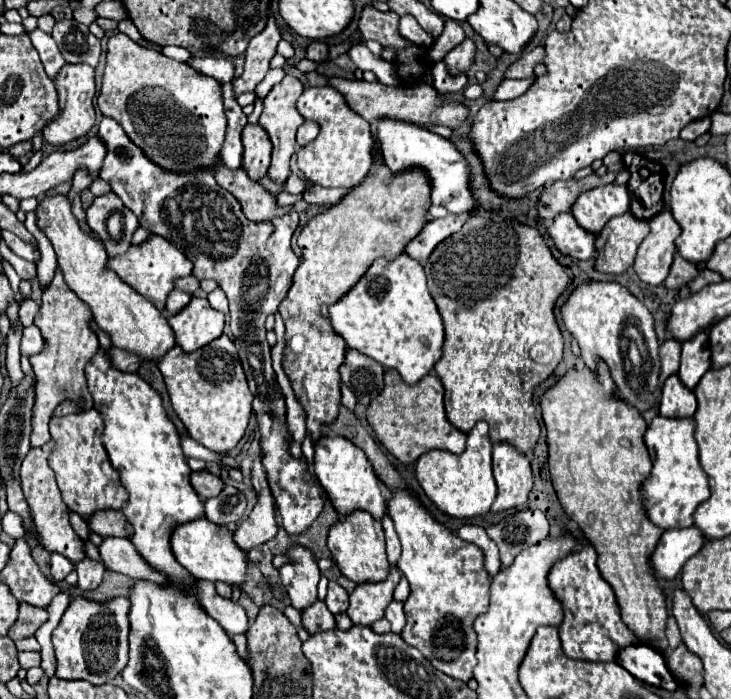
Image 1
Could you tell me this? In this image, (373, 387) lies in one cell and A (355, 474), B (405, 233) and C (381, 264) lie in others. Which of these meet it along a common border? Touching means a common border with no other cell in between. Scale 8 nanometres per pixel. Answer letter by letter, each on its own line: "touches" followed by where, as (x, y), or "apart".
A: apart
B: touches (341, 364)
C: touches (368, 356)

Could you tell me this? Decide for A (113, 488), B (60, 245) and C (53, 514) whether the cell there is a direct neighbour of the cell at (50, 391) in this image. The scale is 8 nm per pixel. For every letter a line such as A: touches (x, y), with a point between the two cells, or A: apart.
A: touches (48, 426)
B: touches (75, 292)
C: touches (40, 445)

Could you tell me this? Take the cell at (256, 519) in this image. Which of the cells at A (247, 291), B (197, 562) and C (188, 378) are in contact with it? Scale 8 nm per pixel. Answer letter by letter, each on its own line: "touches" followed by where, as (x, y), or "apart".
A: touches (269, 489)
B: touches (238, 543)
C: apart

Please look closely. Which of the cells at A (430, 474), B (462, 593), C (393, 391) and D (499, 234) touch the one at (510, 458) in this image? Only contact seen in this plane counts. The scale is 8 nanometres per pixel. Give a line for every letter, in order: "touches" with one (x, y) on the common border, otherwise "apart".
A: touches (493, 476)
B: apart
C: apart
D: touches (513, 445)

